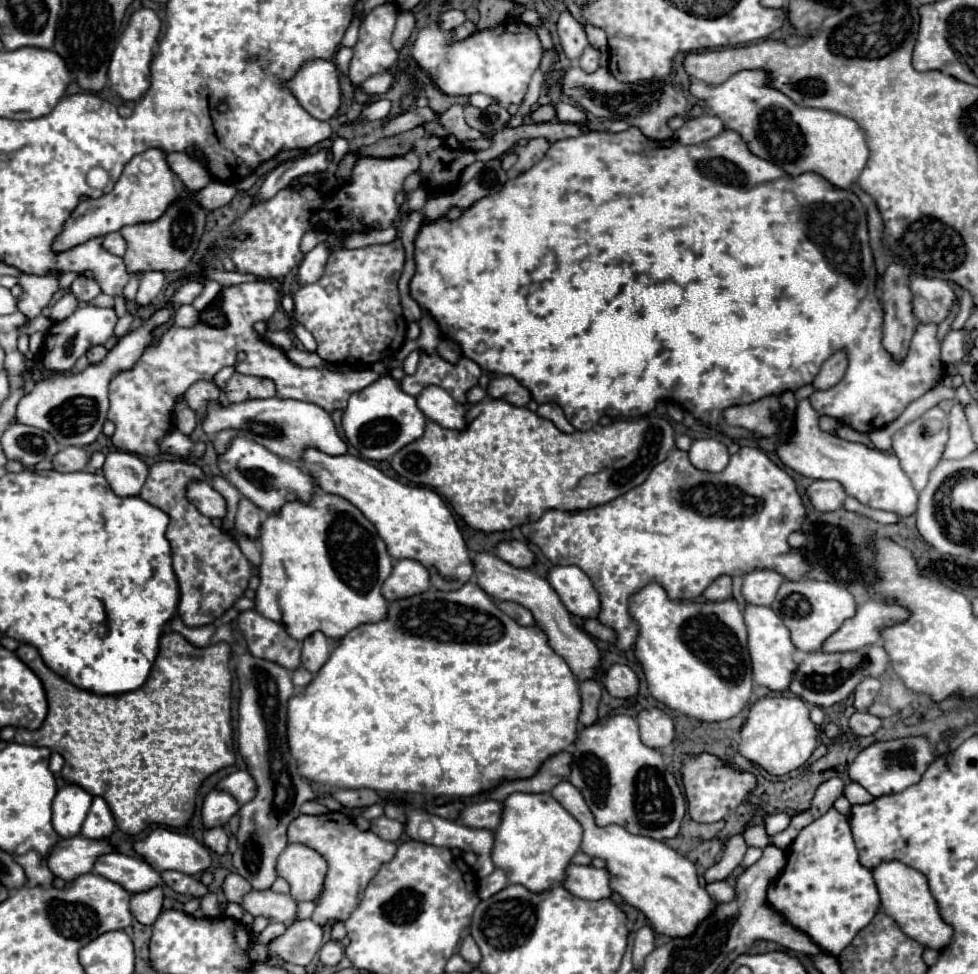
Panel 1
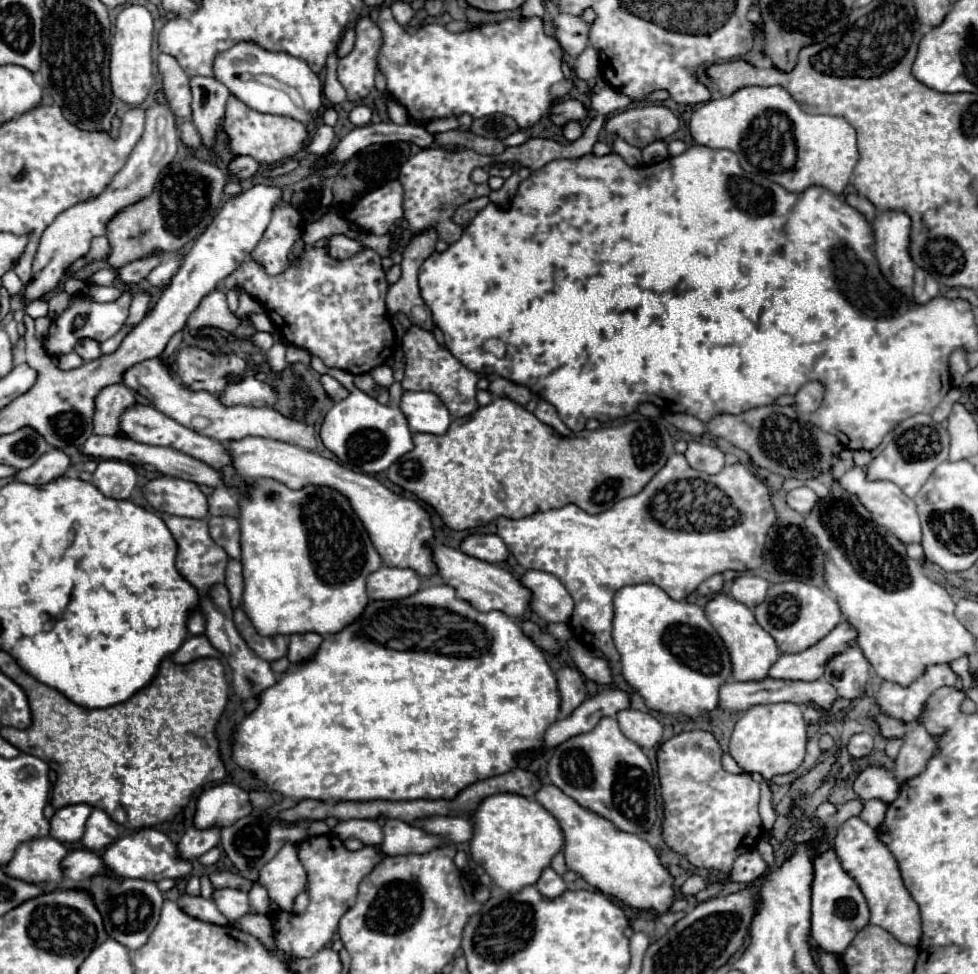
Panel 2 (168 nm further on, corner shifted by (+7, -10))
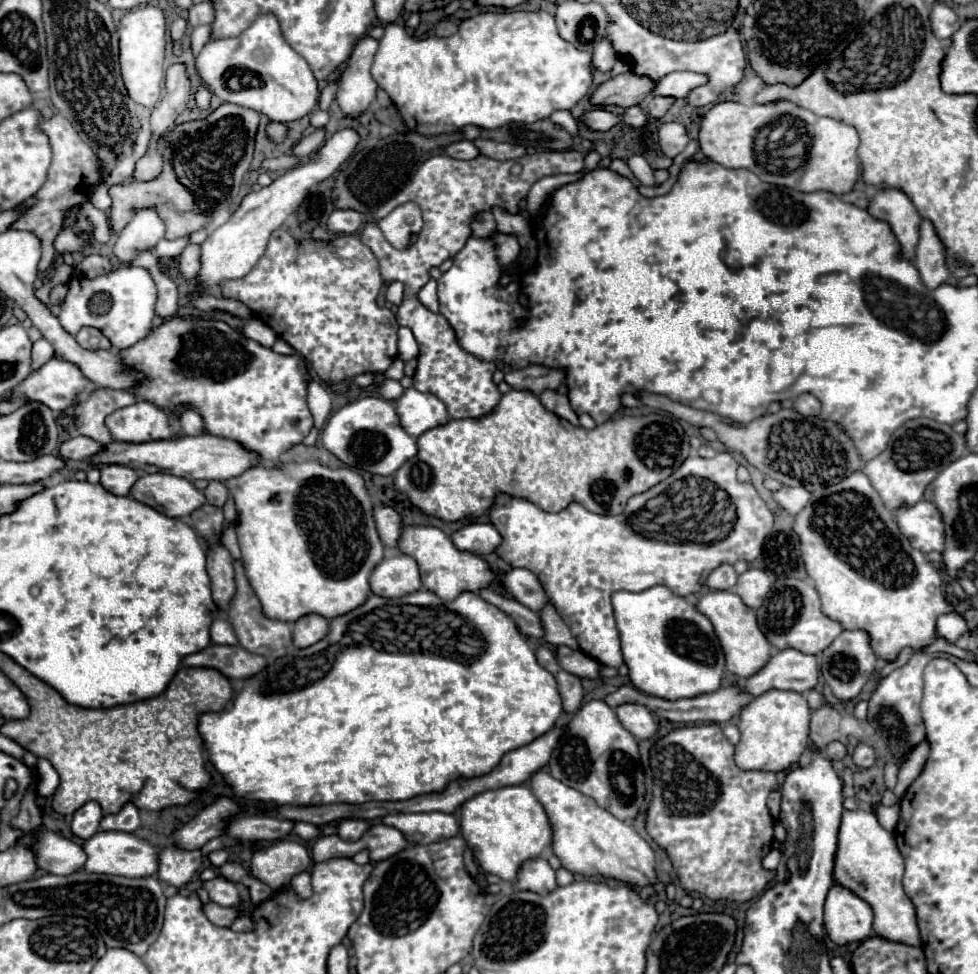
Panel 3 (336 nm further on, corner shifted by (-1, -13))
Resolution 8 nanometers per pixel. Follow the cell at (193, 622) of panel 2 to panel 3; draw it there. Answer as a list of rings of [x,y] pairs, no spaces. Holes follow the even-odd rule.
[[[215,620],[211,624],[211,642],[213,644],[237,644],[237,636],[227,620]]]

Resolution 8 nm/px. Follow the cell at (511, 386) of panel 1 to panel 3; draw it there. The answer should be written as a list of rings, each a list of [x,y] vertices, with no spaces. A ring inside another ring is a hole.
[[[527,366],[523,370],[507,372],[505,382],[511,388],[521,388],[539,396],[543,390],[557,390],[563,382],[563,372],[545,366]]]

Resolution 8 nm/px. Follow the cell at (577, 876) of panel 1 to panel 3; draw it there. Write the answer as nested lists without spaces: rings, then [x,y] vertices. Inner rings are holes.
[[[545,858],[529,860],[529,862],[525,862],[525,864],[521,866],[521,870],[519,870],[517,888],[519,888],[519,890],[537,892],[537,894],[551,892],[553,888],[557,888],[555,870],[549,866],[549,862],[547,862]]]

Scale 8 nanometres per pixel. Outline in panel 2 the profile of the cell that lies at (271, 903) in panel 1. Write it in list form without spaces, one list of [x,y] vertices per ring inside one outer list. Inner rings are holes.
[[[229,887],[227,889],[213,889],[213,901],[231,925],[249,913],[249,899],[247,899],[245,891],[229,889]]]

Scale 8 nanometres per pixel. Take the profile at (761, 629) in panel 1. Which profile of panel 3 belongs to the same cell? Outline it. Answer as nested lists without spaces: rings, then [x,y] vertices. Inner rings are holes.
[[[727,590],[707,592],[703,598],[697,600],[697,610],[713,622],[713,628],[715,628],[721,648],[725,652],[729,674],[753,676],[753,672],[757,672],[757,668],[761,668],[761,664],[765,664],[765,660],[769,660],[773,646],[769,644],[769,640],[765,640],[765,634],[761,632],[761,628],[757,628],[755,610],[745,606],[743,600],[735,592],[727,592]]]

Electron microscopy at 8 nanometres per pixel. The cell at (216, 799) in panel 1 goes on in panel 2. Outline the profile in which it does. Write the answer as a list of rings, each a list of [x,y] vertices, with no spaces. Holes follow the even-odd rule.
[[[189,827],[189,829],[183,833],[181,841],[177,843],[177,853],[179,853],[183,859],[191,861],[191,859],[201,857],[203,853],[207,853],[209,849],[213,849],[213,847],[217,847],[217,845],[219,845],[219,829],[217,829],[217,827],[205,829],[205,831],[195,829],[195,827]]]

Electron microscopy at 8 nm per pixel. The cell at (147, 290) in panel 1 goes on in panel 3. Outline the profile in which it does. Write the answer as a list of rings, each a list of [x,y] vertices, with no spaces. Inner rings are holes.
[[[189,244],[183,254],[179,256],[179,272],[185,280],[191,280],[197,276],[199,272],[199,254],[201,254],[201,248],[197,244]]]

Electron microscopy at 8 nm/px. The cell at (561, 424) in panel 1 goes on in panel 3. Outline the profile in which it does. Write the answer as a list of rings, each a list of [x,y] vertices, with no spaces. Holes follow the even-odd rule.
[[[545,390],[545,392],[539,396],[539,400],[541,400],[541,404],[543,404],[549,412],[553,412],[555,416],[561,416],[563,420],[569,420],[573,426],[579,426],[579,420],[577,420],[577,416],[575,416],[575,412],[571,410],[569,400],[567,400],[565,394],[557,394],[557,392],[553,392],[553,390]]]

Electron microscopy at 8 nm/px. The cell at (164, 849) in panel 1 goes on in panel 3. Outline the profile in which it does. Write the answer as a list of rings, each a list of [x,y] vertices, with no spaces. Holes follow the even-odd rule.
[[[97,832],[93,838],[83,842],[83,848],[87,852],[87,864],[85,872],[99,872],[99,874],[117,874],[117,876],[129,876],[129,878],[141,878],[141,876],[153,876],[159,872],[159,856],[157,848],[137,838],[135,834],[127,832]]]

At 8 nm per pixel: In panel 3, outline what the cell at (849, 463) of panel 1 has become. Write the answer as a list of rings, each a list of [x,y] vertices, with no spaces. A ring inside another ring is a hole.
[[[921,500],[913,506],[901,504],[901,508],[895,510],[897,526],[901,528],[901,534],[907,536],[907,540],[913,544],[913,548],[921,552],[941,552],[945,542],[945,528],[941,522],[939,510]]]

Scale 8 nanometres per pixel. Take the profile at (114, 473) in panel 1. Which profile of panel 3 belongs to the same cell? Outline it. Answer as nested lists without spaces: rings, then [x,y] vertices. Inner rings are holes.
[[[107,464],[101,468],[101,486],[111,492],[111,494],[117,494],[117,496],[129,496],[131,494],[131,488],[133,484],[139,480],[139,474],[133,470],[133,468],[125,468],[123,464]]]

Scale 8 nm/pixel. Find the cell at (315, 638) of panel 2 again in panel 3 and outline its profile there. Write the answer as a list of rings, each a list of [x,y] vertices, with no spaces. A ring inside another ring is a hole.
[[[309,614],[293,624],[293,644],[297,648],[309,648],[329,634],[329,622],[323,616]]]

